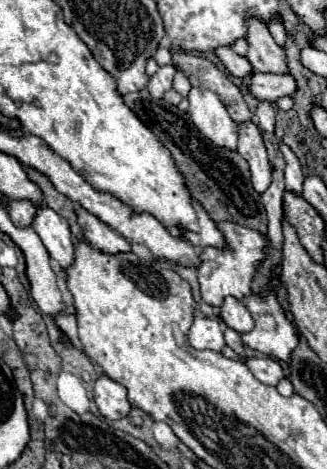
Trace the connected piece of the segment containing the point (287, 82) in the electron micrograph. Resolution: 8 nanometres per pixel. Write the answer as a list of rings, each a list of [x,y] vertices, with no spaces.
[[[252,71],[248,77],[248,89],[250,89],[250,95],[256,97],[258,101],[274,103],[280,97],[294,95],[298,85],[292,75],[274,75],[274,73]]]

